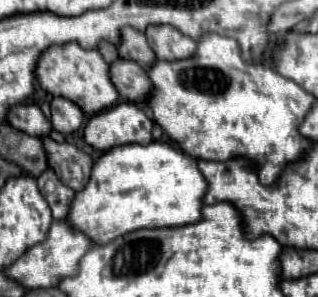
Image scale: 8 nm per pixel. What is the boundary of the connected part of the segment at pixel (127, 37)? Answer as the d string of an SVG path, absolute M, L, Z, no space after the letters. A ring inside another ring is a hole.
M134 28L122 30L122 44L118 46L118 52L124 60L134 60L142 68L150 68L156 62L156 54L146 42L146 36Z

